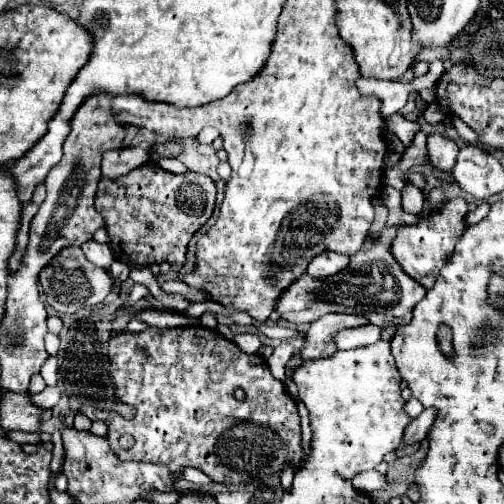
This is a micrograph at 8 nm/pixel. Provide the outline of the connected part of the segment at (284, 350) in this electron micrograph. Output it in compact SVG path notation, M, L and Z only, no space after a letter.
M283 341L283 343L279 343L279 345L273 349L271 357L267 359L267 363L269 363L269 367L271 367L273 375L275 375L277 379L281 379L281 381L285 381L283 369L285 369L285 363L289 361L289 357L291 357L291 355L293 355L293 347L291 347L291 343Z

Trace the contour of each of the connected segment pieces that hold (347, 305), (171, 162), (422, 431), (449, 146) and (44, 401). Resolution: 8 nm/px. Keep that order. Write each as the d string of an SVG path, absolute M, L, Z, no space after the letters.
M391 225L381 231L381 243L371 245L369 241L365 247L351 255L351 263L325 279L315 279L311 275L303 275L295 279L281 295L279 305L275 305L275 313L281 315L287 323L313 323L321 315L327 313L357 313L367 315L369 321L381 329L389 325L405 325L411 321L413 307L425 297L423 285L415 281L413 277L407 277L403 269L399 269L399 263L395 261L391 253L391 241L395 239L397 231L403 229L403 225Z
M162 158L159 159L156 163L159 165L159 167L173 173L182 174L187 170L185 165L183 165L176 158Z
M429 407L429 409L425 409L419 417L415 417L415 419L407 425L407 429L405 429L405 435L403 435L405 443L417 443L417 441L423 441L425 435L429 433L433 421L435 421L435 413L437 413L437 411Z
M441 133L427 135L427 151L429 151L429 159L435 165L435 169L451 173L451 169L455 167L455 161L457 161L459 147L449 137L445 137Z
M45 387L39 395L31 395L31 399L41 405L43 409L51 409L55 407L55 403L59 403L59 389L53 389L53 387Z

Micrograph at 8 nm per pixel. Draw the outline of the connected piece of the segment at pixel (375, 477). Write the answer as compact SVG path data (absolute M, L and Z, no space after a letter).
M365 471L365 473L355 475L353 485L355 485L355 489L359 489L359 493L371 495L373 491L383 489L385 485L389 485L389 481L387 481L387 477L381 475L379 471Z

